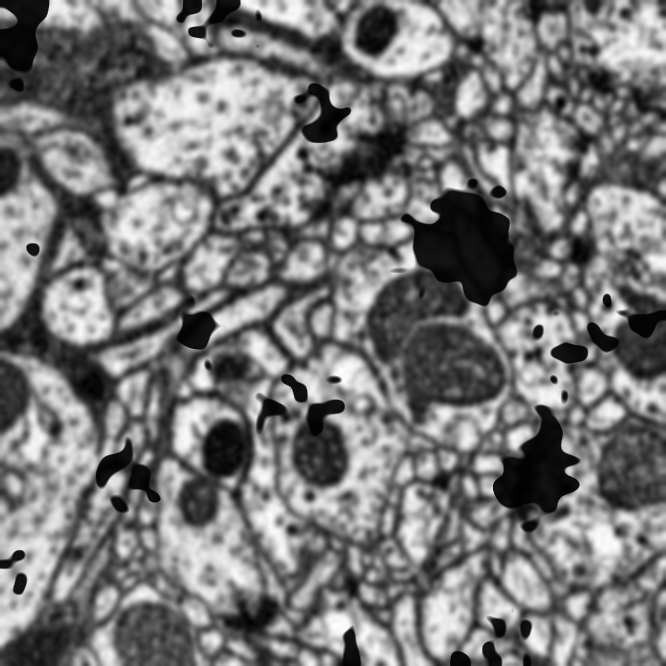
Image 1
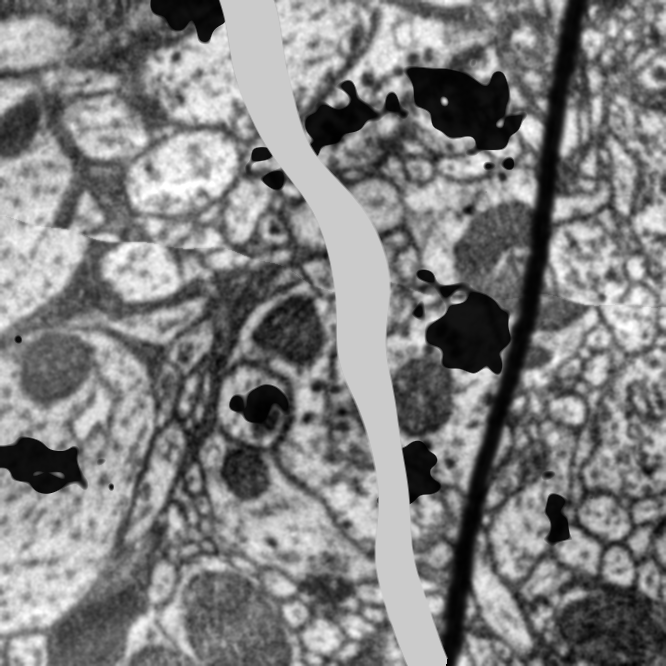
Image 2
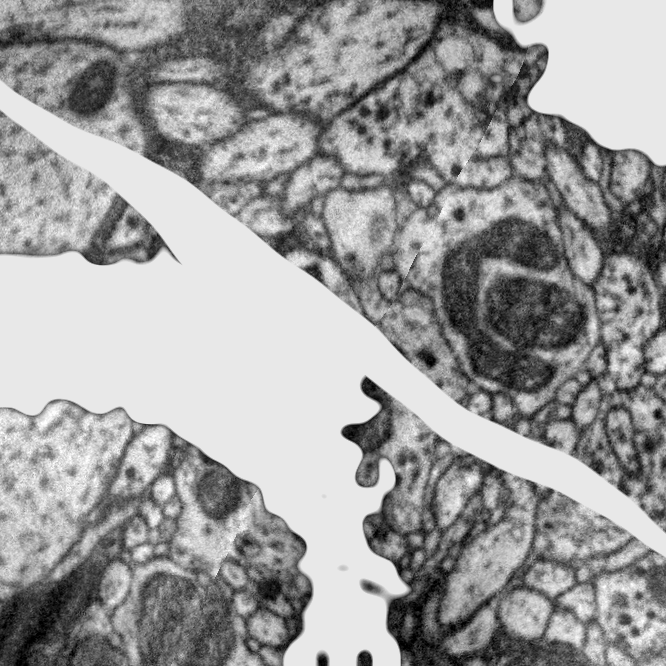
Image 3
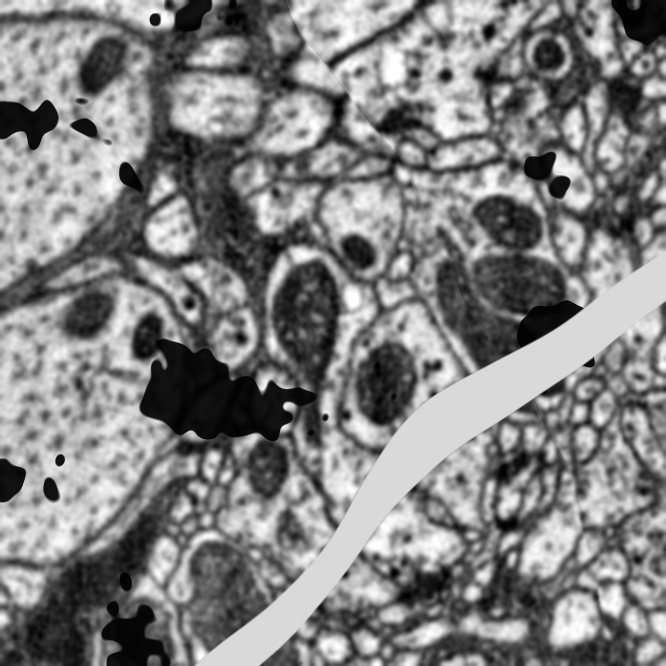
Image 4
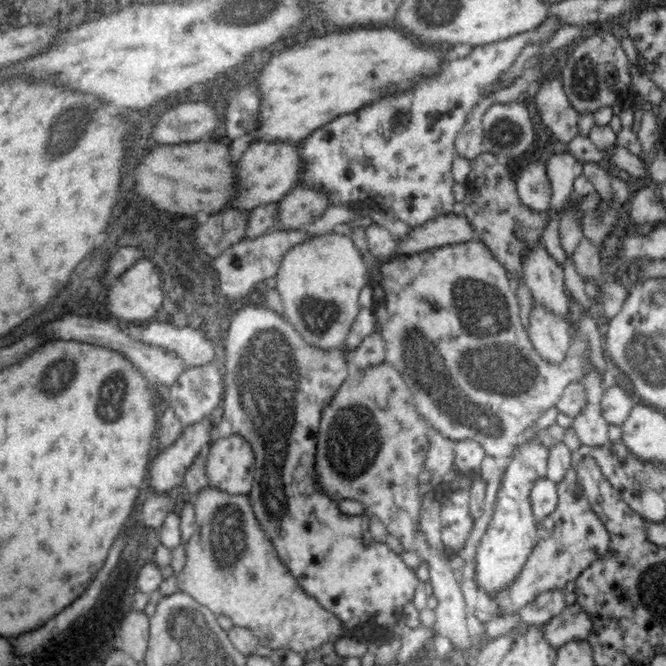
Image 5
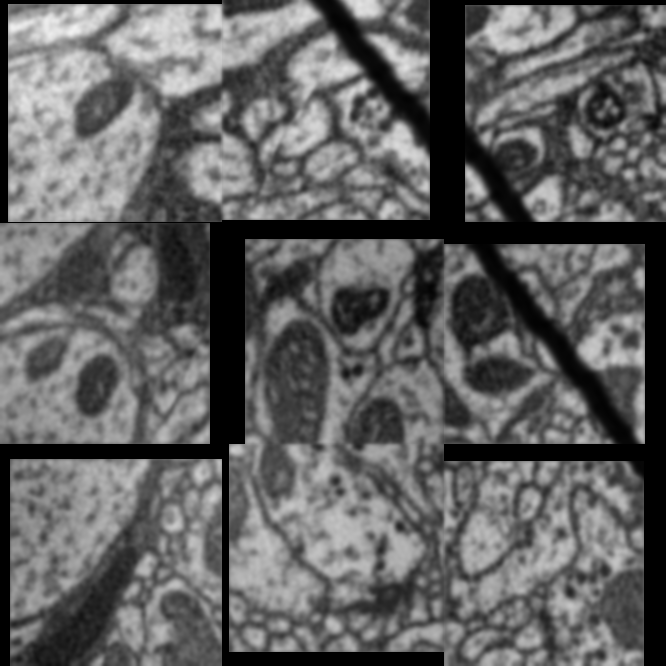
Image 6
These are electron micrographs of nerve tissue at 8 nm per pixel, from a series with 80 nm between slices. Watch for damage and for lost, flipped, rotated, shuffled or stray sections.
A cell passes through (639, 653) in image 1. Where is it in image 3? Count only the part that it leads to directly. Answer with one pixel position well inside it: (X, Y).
(643, 609)

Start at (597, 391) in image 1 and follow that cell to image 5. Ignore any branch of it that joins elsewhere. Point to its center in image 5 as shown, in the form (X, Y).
(617, 404)

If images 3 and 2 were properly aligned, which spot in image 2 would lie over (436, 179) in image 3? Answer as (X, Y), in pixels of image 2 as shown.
(431, 154)

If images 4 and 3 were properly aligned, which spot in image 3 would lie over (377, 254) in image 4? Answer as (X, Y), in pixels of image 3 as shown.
(371, 270)

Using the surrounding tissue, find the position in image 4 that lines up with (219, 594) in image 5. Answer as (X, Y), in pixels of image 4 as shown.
(253, 534)

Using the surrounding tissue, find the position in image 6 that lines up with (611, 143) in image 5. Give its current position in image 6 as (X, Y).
(624, 163)

